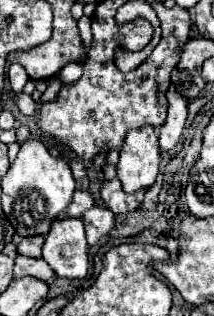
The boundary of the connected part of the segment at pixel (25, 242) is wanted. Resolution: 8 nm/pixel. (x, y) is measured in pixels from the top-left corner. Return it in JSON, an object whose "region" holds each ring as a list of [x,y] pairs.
{"region":[[[33,236],[33,238],[23,238],[17,244],[19,254],[23,256],[31,256],[31,258],[41,258],[41,246],[43,246],[43,236]]]}

